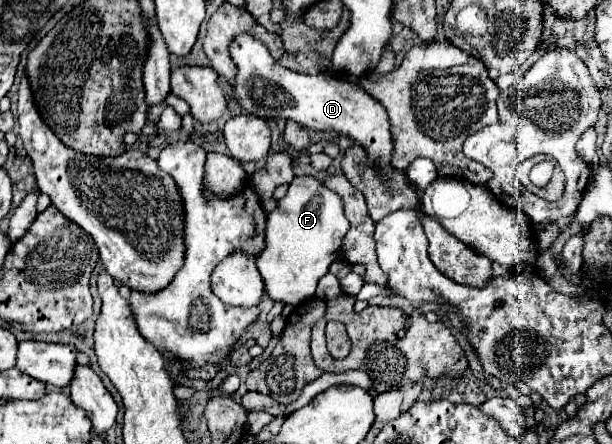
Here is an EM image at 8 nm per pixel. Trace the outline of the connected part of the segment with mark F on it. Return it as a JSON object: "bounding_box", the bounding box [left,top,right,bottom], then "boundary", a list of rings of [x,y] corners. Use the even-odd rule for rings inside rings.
{"bounding_box":[256,176,349,306],"boundary":[[[310,176],[294,178],[286,196],[278,200],[276,208],[266,218],[266,246],[256,256],[256,266],[264,280],[266,294],[274,302],[288,306],[298,306],[314,298],[318,280],[336,260],[349,229],[342,198],[336,192],[324,188],[320,180]]]}

